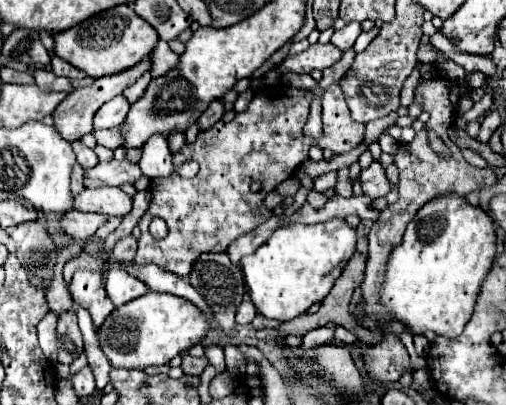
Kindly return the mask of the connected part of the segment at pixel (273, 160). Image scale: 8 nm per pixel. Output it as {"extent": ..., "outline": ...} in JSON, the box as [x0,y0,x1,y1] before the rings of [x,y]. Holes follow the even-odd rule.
{"extent":[134,84,364,278],"outline":[[[338,84],[328,86],[322,96],[322,122],[324,122],[324,134],[320,140],[308,138],[302,134],[302,128],[306,124],[308,112],[310,112],[310,104],[314,100],[314,94],[308,90],[300,90],[300,88],[292,88],[292,86],[272,86],[272,88],[264,88],[260,90],[252,102],[248,104],[248,108],[242,114],[236,114],[236,118],[232,122],[218,122],[214,128],[200,132],[196,142],[186,144],[182,148],[180,154],[174,154],[174,172],[168,178],[158,178],[152,180],[154,186],[154,198],[150,202],[148,212],[142,216],[140,220],[140,230],[142,236],[138,238],[138,252],[134,262],[142,264],[142,262],[154,262],[158,266],[162,266],[164,270],[170,270],[182,278],[186,278],[186,274],[190,274],[190,266],[194,262],[194,258],[198,258],[198,254],[202,252],[226,252],[226,248],[240,236],[248,234],[250,230],[258,228],[272,212],[266,210],[260,202],[262,198],[272,192],[280,182],[288,180],[290,176],[296,174],[296,170],[308,160],[308,150],[310,146],[318,146],[322,150],[332,150],[334,154],[346,154],[352,148],[356,148],[362,140],[364,140],[364,126],[354,122],[344,98],[344,92],[340,90]],[[186,160],[196,160],[200,164],[200,172],[192,178],[186,180],[178,174],[180,164],[184,164]],[[252,182],[260,182],[262,190],[260,192],[250,192]],[[152,218],[162,218],[168,224],[168,236],[164,240],[154,240],[148,232],[148,224]]]}

